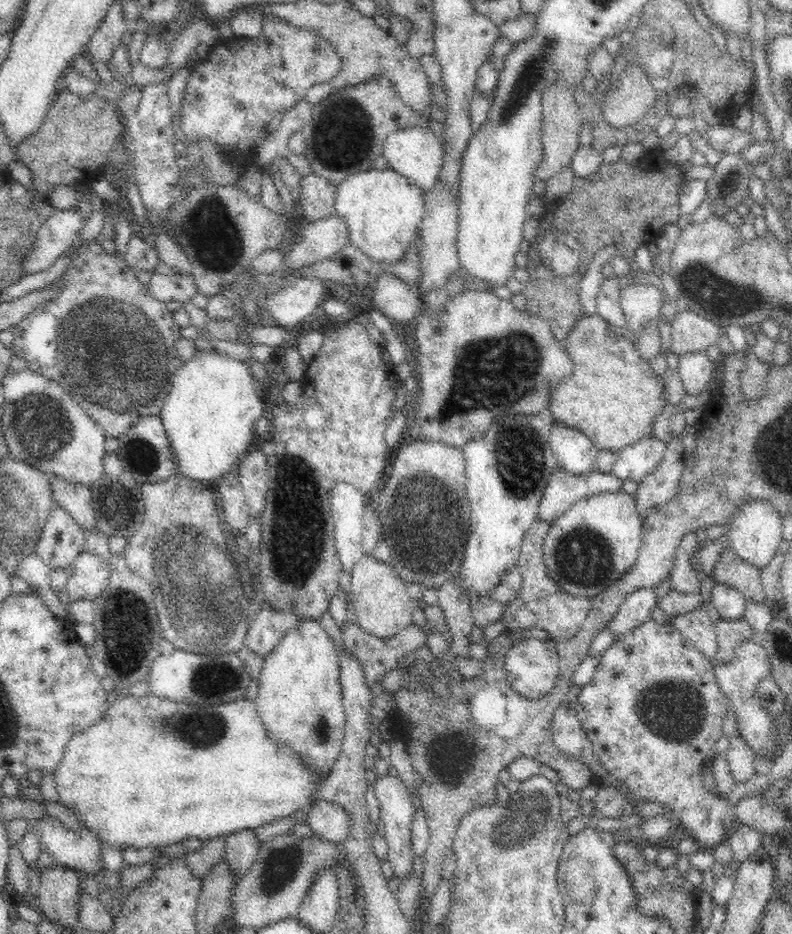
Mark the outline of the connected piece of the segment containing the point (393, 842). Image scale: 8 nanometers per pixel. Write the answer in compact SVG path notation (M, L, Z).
M371 775L371 780L374 781L374 795L378 801L378 807L380 807L381 822L384 824L383 838L388 843L388 856L387 859L394 869L394 876L403 880L405 877L413 874L413 859L415 855L411 850L411 825L414 815L412 803L410 803L410 797L408 797L408 791L402 784L402 780L398 775L396 777L392 775L377 776Z

